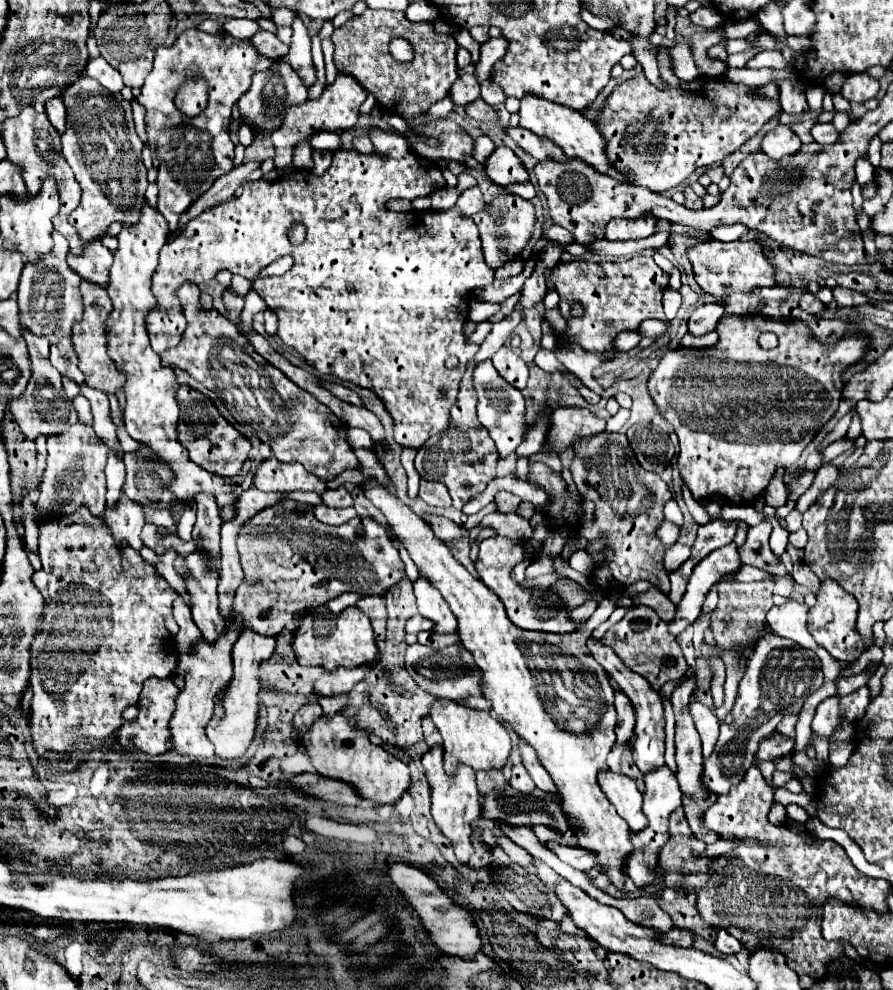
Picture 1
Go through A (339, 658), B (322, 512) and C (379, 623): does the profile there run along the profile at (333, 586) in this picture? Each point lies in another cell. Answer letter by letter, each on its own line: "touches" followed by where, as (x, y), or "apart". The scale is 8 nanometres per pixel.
A: touches (302, 616)
B: touches (330, 524)
C: touches (373, 594)

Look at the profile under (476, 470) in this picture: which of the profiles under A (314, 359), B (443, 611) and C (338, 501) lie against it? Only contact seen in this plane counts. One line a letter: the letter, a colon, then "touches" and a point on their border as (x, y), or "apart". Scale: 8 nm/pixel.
A: touches (450, 408)
B: apart
C: apart

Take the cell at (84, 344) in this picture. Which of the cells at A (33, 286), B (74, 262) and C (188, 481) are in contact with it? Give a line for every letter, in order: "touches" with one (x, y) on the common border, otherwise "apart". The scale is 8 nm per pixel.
A: touches (81, 315)
B: touches (94, 282)
C: touches (106, 340)

